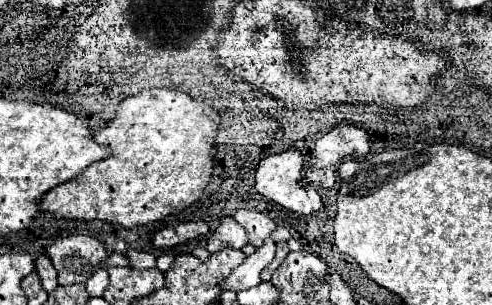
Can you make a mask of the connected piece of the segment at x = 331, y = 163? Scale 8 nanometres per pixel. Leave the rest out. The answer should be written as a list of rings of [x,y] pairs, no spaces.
[[[335,127],[335,131],[325,133],[325,139],[319,139],[313,149],[313,161],[305,172],[306,179],[313,179],[313,183],[331,189],[335,185],[335,171],[343,159],[349,157],[365,157],[369,153],[369,135],[359,127]]]

